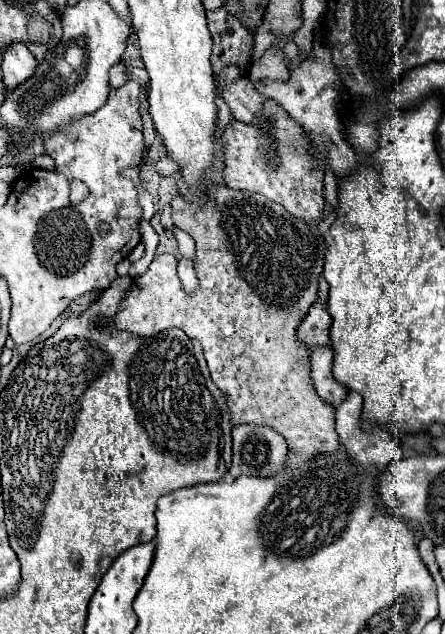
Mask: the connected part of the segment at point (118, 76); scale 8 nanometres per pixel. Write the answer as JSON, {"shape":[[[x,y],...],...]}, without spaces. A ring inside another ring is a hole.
{"shape":[[[118,61],[116,67],[110,73],[110,85],[112,87],[120,87],[124,83],[126,83],[126,65],[124,65],[124,61]]]}

